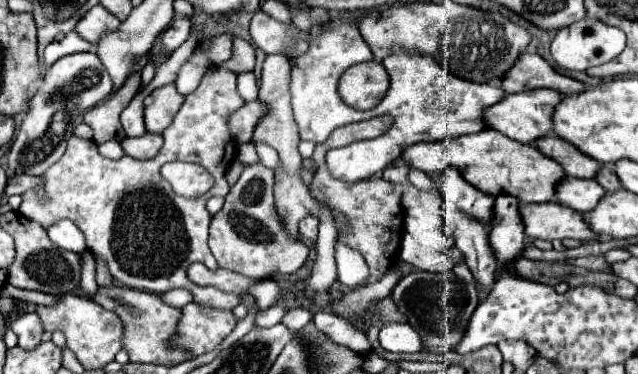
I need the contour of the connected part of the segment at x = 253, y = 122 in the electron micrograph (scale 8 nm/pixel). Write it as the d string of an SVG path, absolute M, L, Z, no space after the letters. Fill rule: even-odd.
M254 99L250 103L244 103L238 111L234 111L228 117L228 127L230 127L232 137L238 143L248 143L252 139L254 127L262 121L262 117L266 113L268 113L268 107L258 99Z

